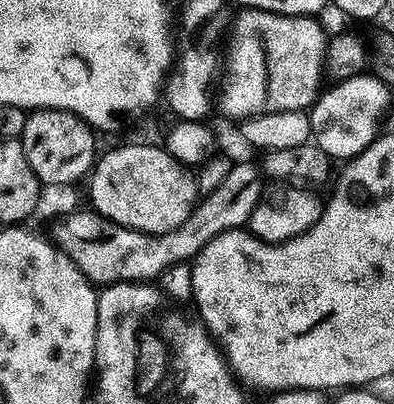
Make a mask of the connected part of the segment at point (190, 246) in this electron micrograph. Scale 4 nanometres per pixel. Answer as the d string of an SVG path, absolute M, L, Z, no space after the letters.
M235 161L220 188L205 195L180 228L163 234L145 234L126 226L117 226L115 222L103 221L91 209L79 208L64 218L66 227L59 232L56 242L81 267L87 280L95 284L154 280L170 266L193 259L202 251L204 244L208 244L208 240L229 230L243 229L263 193L264 186L258 183L257 168L250 162Z

